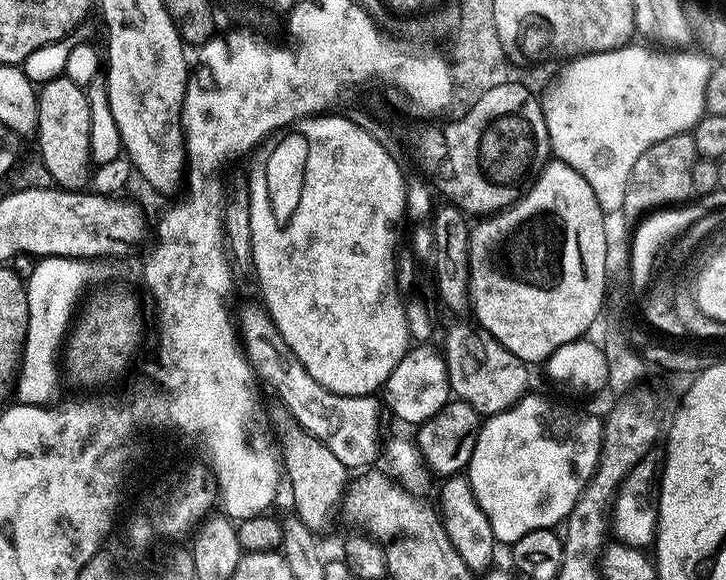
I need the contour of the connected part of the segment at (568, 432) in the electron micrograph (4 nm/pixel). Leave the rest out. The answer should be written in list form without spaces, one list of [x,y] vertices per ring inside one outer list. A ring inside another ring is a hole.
[[[525,394],[513,408],[507,408],[498,414],[489,416],[481,423],[478,442],[474,442],[474,454],[466,469],[468,481],[474,490],[474,498],[478,498],[478,506],[482,506],[482,514],[486,514],[494,538],[504,546],[511,546],[514,542],[518,542],[518,538],[530,534],[530,530],[555,529],[557,526],[563,525],[567,521],[570,510],[574,510],[574,502],[578,502],[582,490],[590,482],[590,478],[598,466],[598,454],[602,450],[604,421],[599,415],[597,417],[591,416],[590,413],[583,412],[580,408],[567,408],[564,404],[551,404],[544,396],[532,395]]]

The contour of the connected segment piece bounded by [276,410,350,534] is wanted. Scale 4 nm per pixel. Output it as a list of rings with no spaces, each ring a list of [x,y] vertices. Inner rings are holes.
[[[284,410],[278,411],[276,420],[280,423],[278,444],[282,449],[282,472],[286,477],[286,488],[292,491],[294,515],[311,530],[312,533],[322,534],[341,511],[344,502],[344,489],[350,483],[350,470],[338,462],[338,458],[326,450],[318,438],[301,428]]]

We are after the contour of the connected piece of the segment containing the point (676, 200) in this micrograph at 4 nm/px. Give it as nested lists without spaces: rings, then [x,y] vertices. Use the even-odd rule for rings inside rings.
[[[680,132],[662,142],[651,144],[646,154],[642,154],[638,162],[634,162],[634,170],[630,170],[630,182],[626,186],[625,198],[627,211],[635,218],[640,218],[656,209],[691,201],[694,193],[690,174],[694,170],[697,158],[694,138],[688,132]]]

